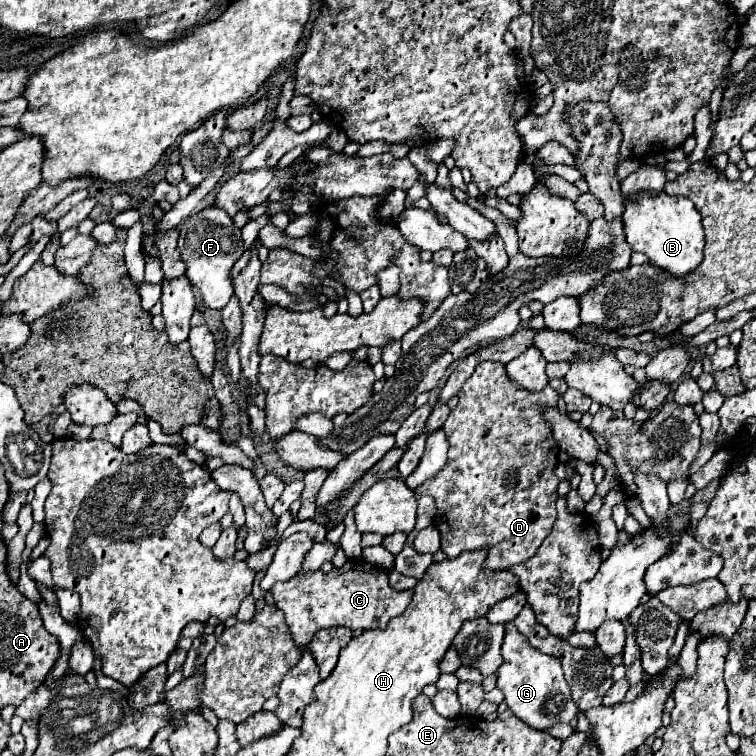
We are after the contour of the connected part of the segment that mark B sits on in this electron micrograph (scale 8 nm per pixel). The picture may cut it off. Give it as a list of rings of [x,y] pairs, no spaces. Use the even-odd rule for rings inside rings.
[[[662,191],[656,193],[656,197],[642,195],[638,203],[626,203],[622,221],[632,251],[644,253],[648,261],[664,273],[682,279],[700,267],[704,259],[704,229],[700,213],[690,199],[670,197]]]

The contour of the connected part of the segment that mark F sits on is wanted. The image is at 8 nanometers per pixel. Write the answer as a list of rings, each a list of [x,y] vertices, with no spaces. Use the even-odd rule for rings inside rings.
[[[204,207],[202,211],[190,215],[178,225],[180,239],[178,239],[178,251],[180,259],[186,263],[186,277],[190,285],[198,291],[202,297],[202,303],[210,309],[222,309],[234,295],[232,285],[232,267],[242,255],[242,233],[232,223],[226,211],[218,211],[214,207]]]

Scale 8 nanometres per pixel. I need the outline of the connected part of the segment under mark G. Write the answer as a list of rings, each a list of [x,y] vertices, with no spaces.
[[[512,623],[506,625],[502,657],[504,663],[498,667],[498,689],[504,693],[508,709],[518,719],[528,723],[536,731],[548,731],[560,723],[570,723],[578,715],[578,707],[570,697],[568,683],[564,681],[560,659],[534,649]]]

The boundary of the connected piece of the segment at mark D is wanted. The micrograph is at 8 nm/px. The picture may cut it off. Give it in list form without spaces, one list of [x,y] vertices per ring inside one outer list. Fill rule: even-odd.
[[[482,361],[462,385],[458,399],[458,405],[450,411],[442,427],[450,443],[448,463],[428,485],[422,485],[414,493],[416,497],[432,495],[436,499],[438,511],[434,525],[442,537],[440,549],[448,555],[448,559],[454,559],[464,551],[484,549],[488,551],[484,569],[508,571],[534,555],[556,519],[558,477],[554,475],[554,467],[558,465],[560,449],[554,441],[552,429],[546,427],[538,409],[542,405],[556,405],[558,393],[550,385],[540,393],[520,389],[506,377],[502,363]]]

